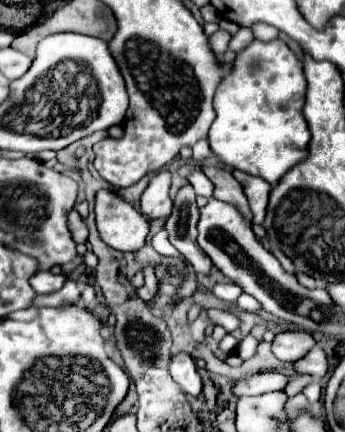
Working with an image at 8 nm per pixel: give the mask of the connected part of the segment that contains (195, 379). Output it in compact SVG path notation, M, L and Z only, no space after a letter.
M178 353L170 361L170 375L188 395L200 395L202 391L202 377L196 371L194 359L188 353Z

